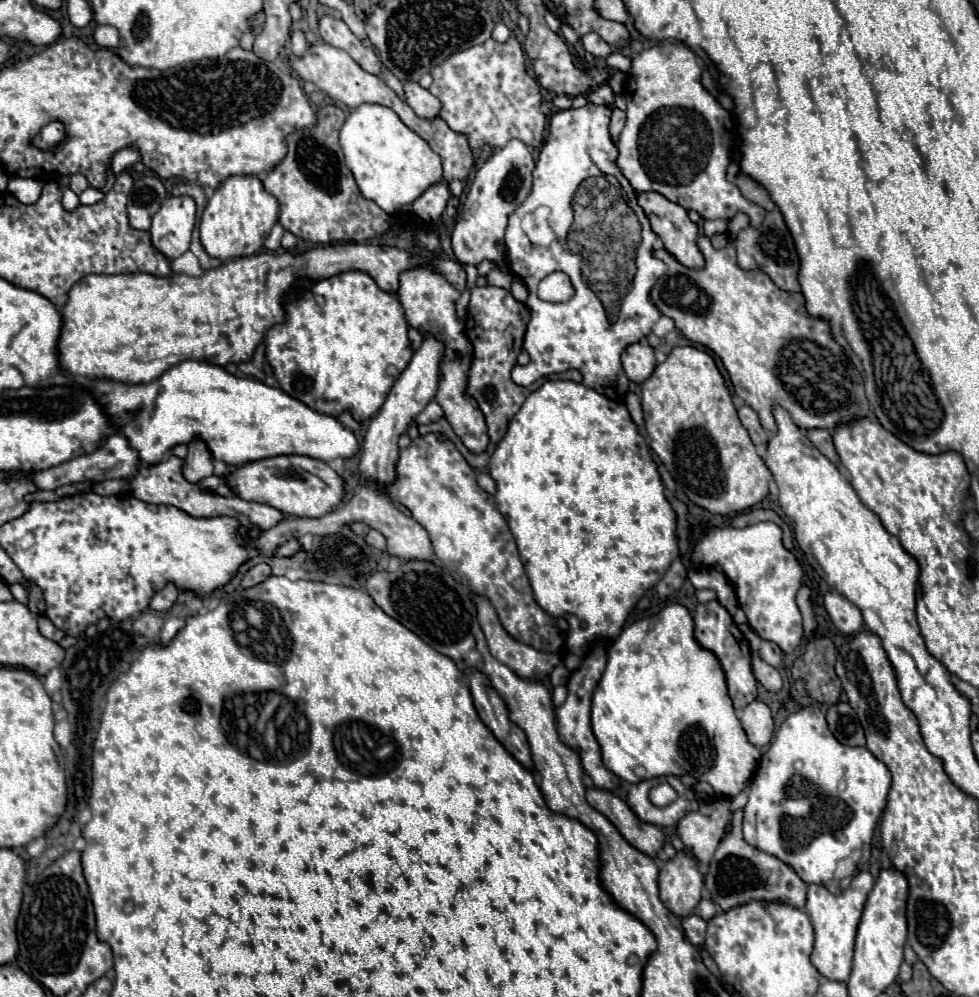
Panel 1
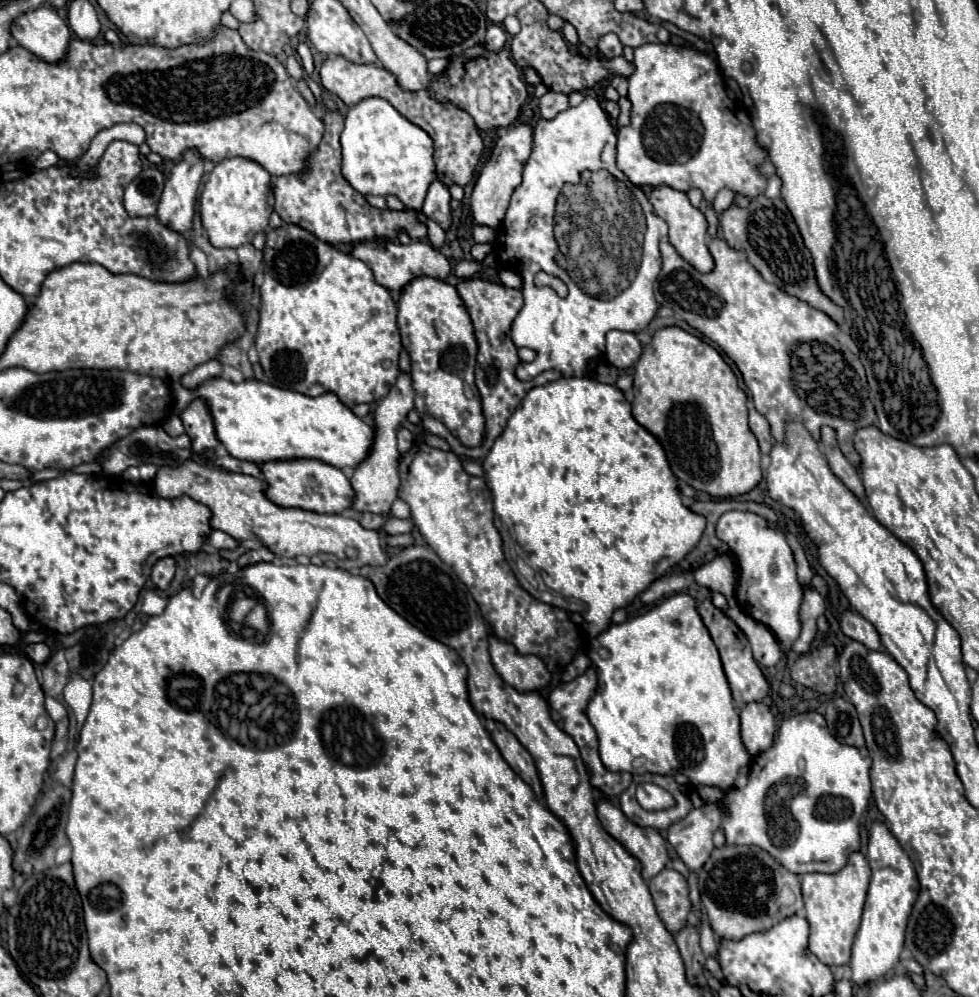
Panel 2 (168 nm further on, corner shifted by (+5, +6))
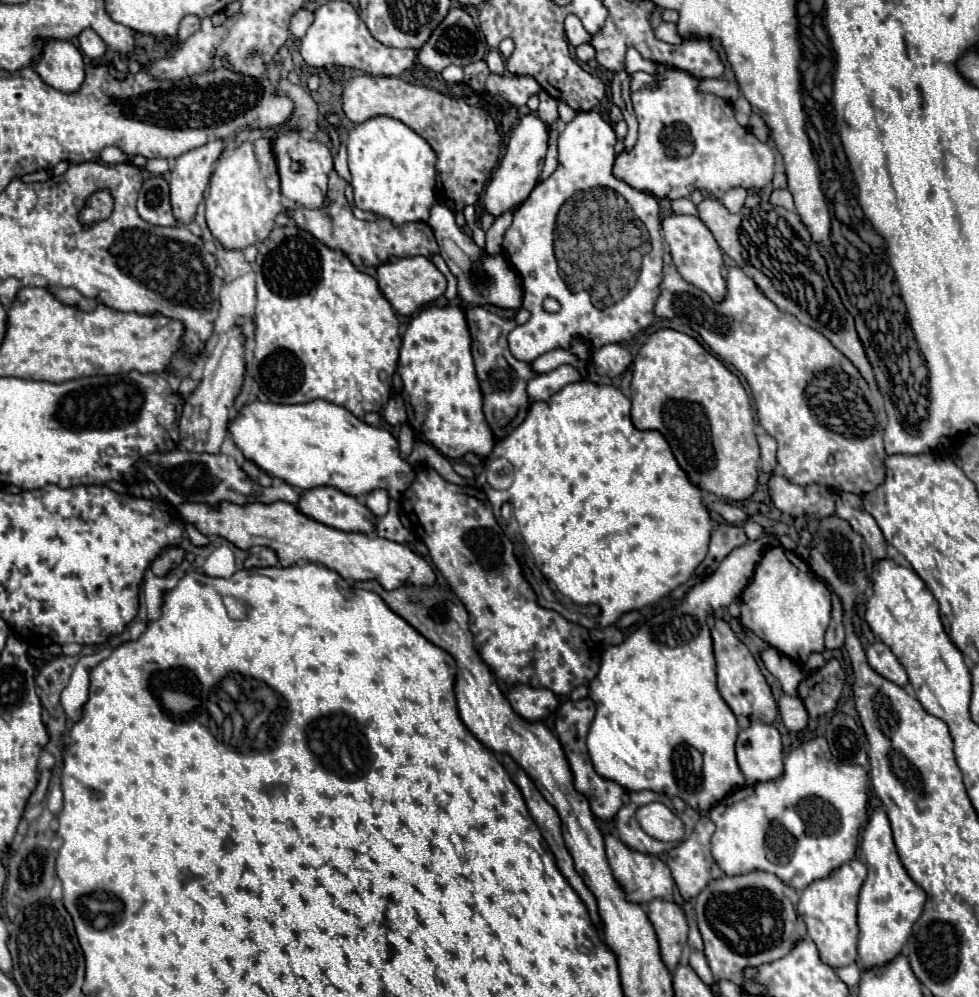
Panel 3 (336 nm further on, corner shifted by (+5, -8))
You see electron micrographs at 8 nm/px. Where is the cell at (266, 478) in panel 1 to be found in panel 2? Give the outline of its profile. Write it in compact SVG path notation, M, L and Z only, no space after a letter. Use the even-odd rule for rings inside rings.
M297 459L297 461L269 461L263 465L263 475L265 481L269 483L267 497L285 507L301 507L309 509L315 513L343 513L353 505L353 487L349 479L343 475L341 469L321 463L321 461L311 461L311 459Z

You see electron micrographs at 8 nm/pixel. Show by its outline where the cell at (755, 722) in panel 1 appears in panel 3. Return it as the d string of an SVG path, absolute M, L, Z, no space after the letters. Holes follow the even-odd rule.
M761 721L739 731L737 763L747 779L747 785L781 777L783 745L779 731Z

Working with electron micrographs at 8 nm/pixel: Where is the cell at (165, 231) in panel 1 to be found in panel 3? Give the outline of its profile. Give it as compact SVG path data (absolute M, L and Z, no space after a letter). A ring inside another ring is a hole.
M213 141L175 159L169 187L173 215L179 225L189 225L193 221L197 205L201 203L205 187L209 183L213 163L219 159L221 149L223 141Z

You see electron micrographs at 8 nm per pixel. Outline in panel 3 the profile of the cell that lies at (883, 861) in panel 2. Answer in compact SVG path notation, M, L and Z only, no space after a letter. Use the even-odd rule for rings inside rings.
M875 809L871 815L861 841L861 851L867 859L867 879L859 893L859 967L861 969L881 969L891 963L907 943L913 923L919 919L925 905L925 891L907 875L899 861L891 825L883 809Z

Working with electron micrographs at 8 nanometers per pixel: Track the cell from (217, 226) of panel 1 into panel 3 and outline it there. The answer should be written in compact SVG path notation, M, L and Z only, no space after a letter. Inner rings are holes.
M259 137L255 141L241 143L229 157L219 159L211 183L207 205L207 225L213 237L225 249L243 251L249 245L257 245L275 227L275 217L283 211L277 167L271 153L271 137Z

